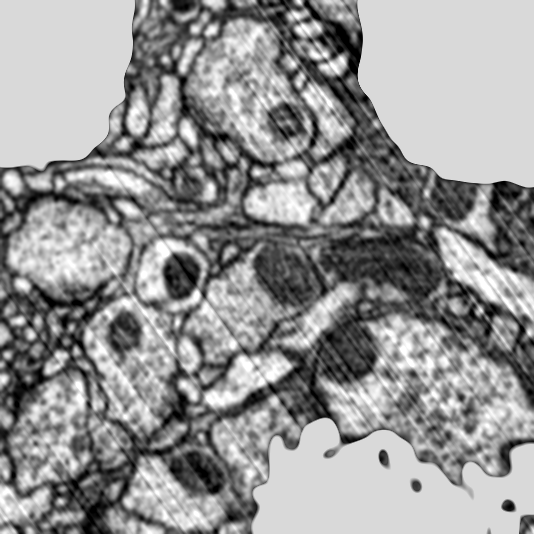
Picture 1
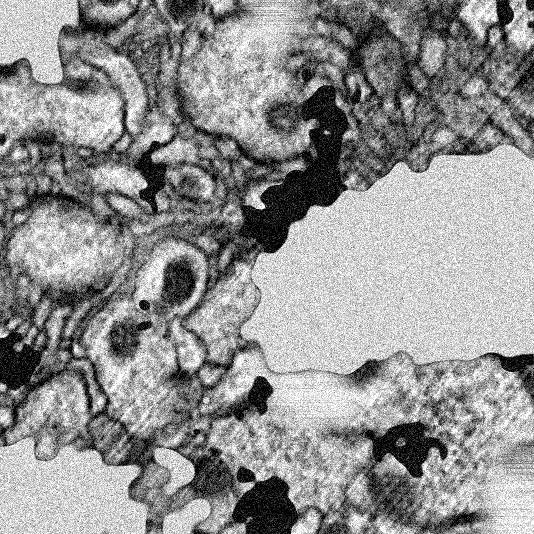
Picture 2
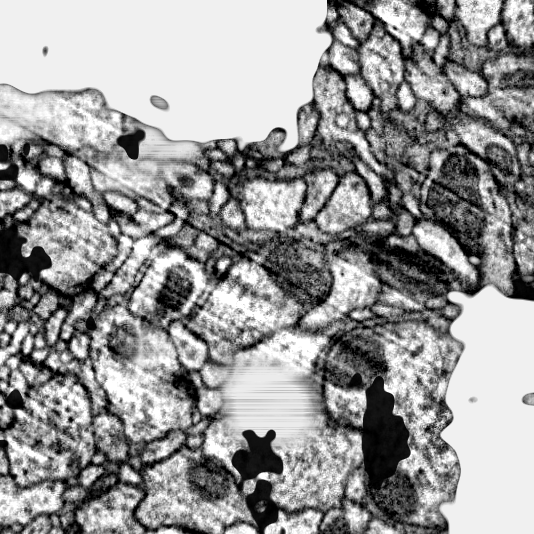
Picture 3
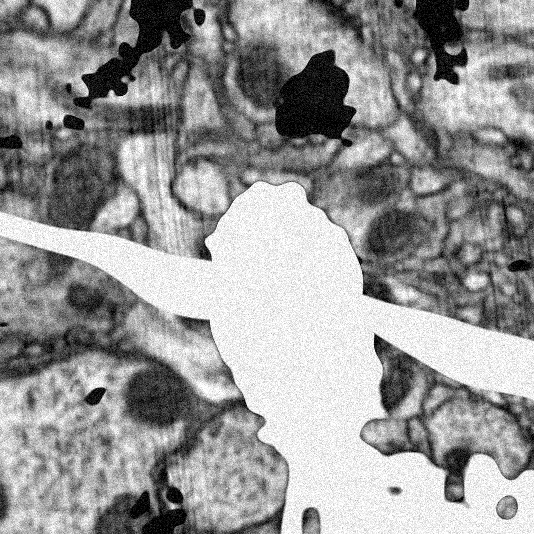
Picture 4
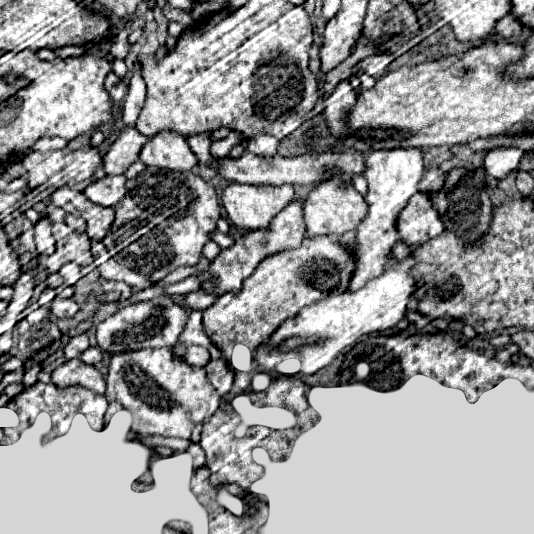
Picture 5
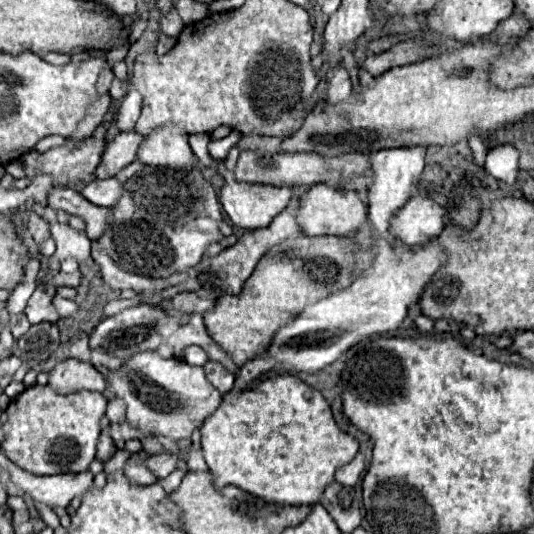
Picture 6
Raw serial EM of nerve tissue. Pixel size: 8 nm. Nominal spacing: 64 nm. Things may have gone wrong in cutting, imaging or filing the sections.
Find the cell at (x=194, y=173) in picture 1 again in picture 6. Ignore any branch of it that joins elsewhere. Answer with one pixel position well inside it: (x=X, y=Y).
(x=168, y=145)

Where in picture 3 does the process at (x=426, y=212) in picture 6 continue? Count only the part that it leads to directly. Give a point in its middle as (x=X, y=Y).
(x=433, y=238)

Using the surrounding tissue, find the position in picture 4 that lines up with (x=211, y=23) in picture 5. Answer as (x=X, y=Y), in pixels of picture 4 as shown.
(x=326, y=10)

